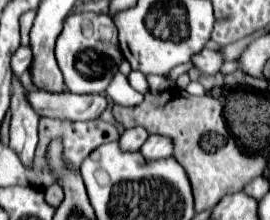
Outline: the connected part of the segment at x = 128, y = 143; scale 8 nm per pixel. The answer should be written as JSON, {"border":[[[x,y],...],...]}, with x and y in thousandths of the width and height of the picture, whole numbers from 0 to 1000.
{"border":[[[500,573],[500,582],[470,582],[470,591],[448,609],[441,655],[456,664],[448,682],[500,691],[500,682],[515,682],[515,664],[530,664],[537,636],[544,636],[544,591],[530,591],[522,573]]]}

